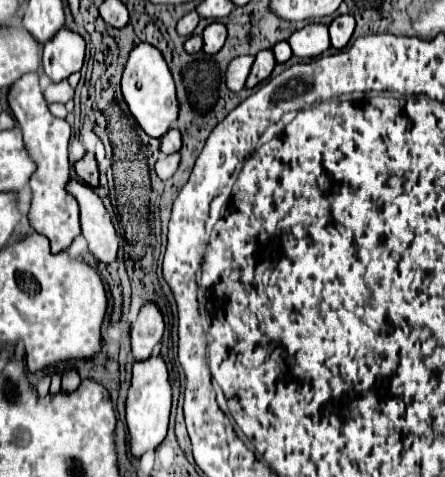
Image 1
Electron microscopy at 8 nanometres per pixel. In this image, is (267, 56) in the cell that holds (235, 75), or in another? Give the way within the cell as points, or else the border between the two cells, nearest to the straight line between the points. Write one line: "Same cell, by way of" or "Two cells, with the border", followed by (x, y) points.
Two cells, with the border (245, 88), (245, 81), (247, 80), (251, 67), (255, 62), (255, 56)

